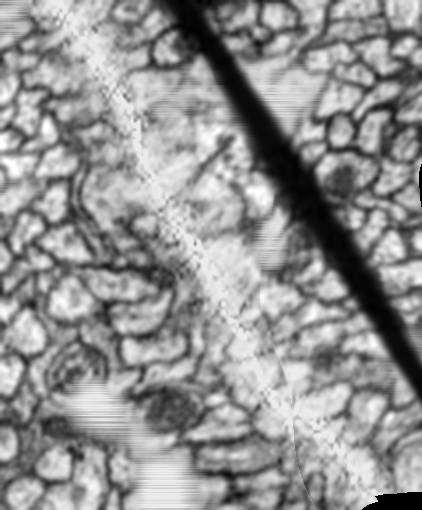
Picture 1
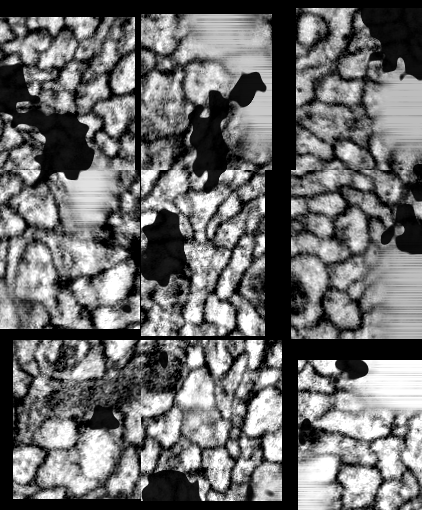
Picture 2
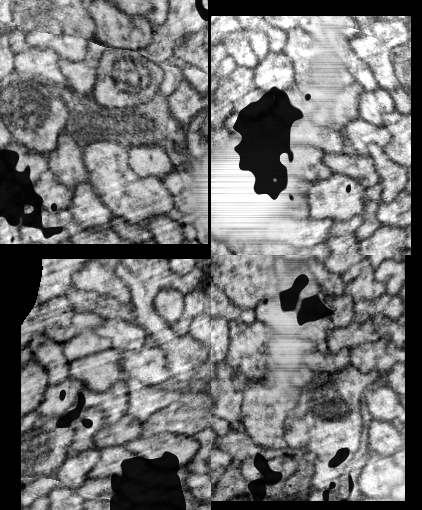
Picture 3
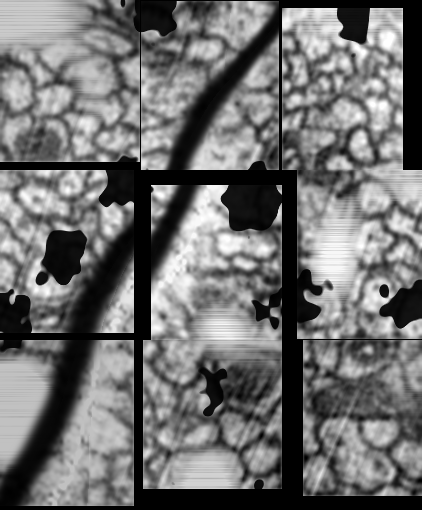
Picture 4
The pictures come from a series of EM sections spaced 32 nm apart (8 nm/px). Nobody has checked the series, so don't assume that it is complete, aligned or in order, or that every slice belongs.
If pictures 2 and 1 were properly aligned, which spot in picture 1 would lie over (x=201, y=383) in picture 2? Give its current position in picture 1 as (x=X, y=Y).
(x=226, y=418)

